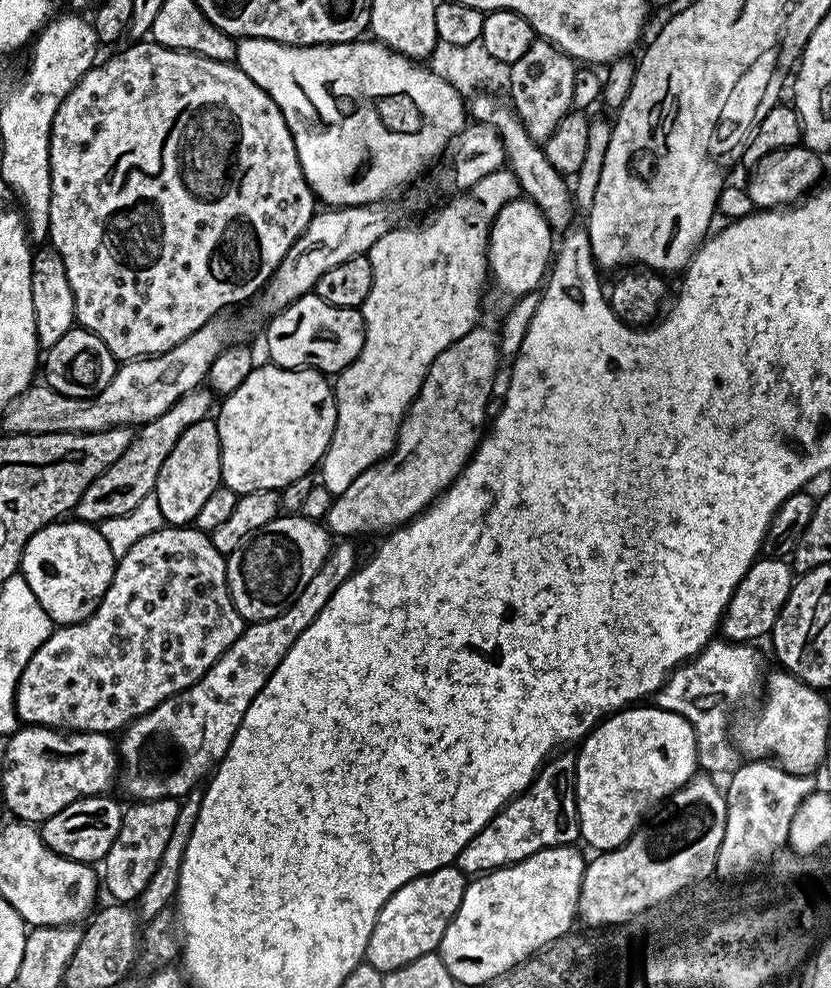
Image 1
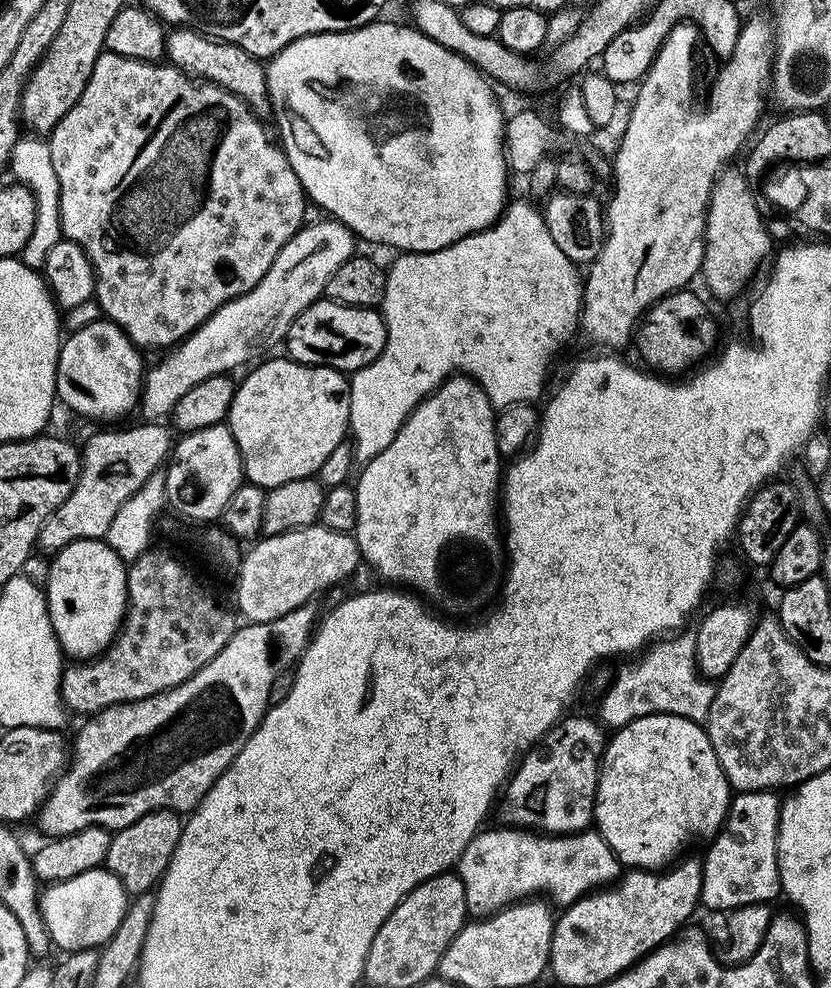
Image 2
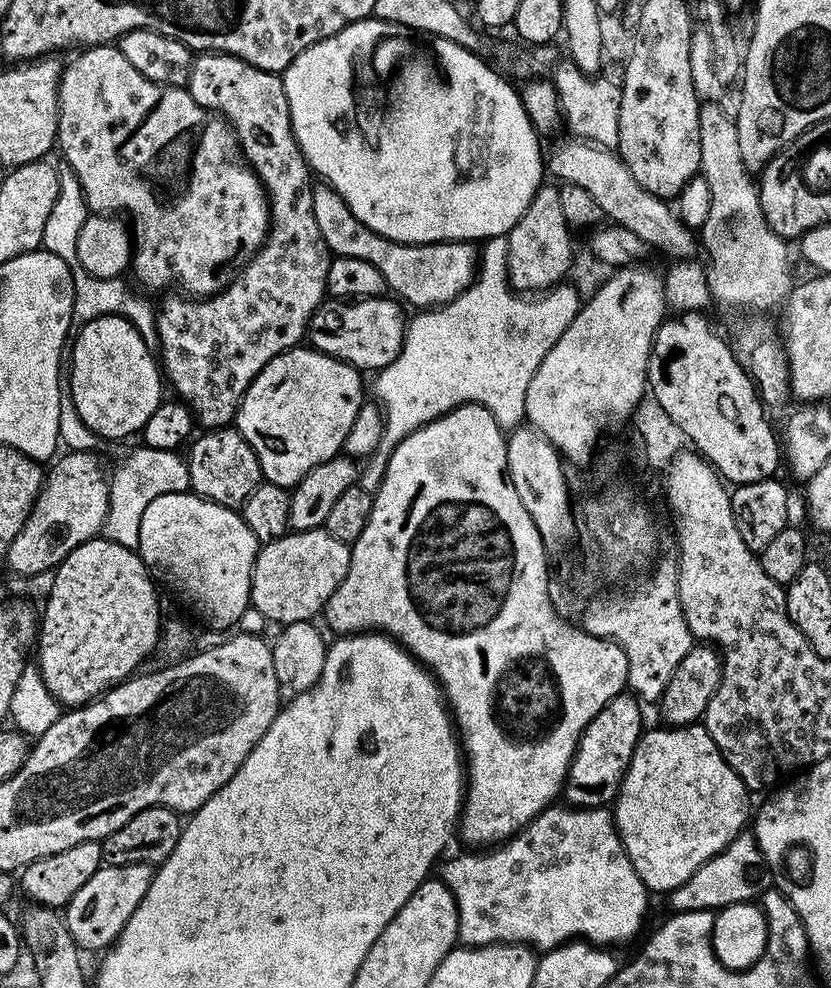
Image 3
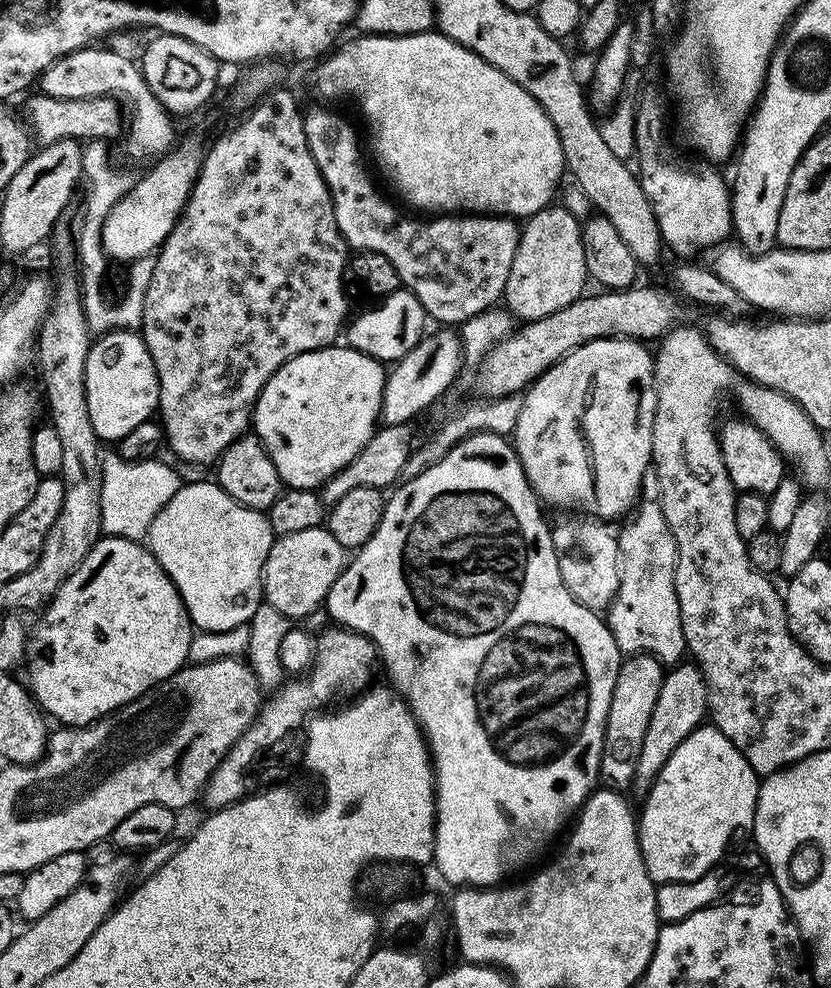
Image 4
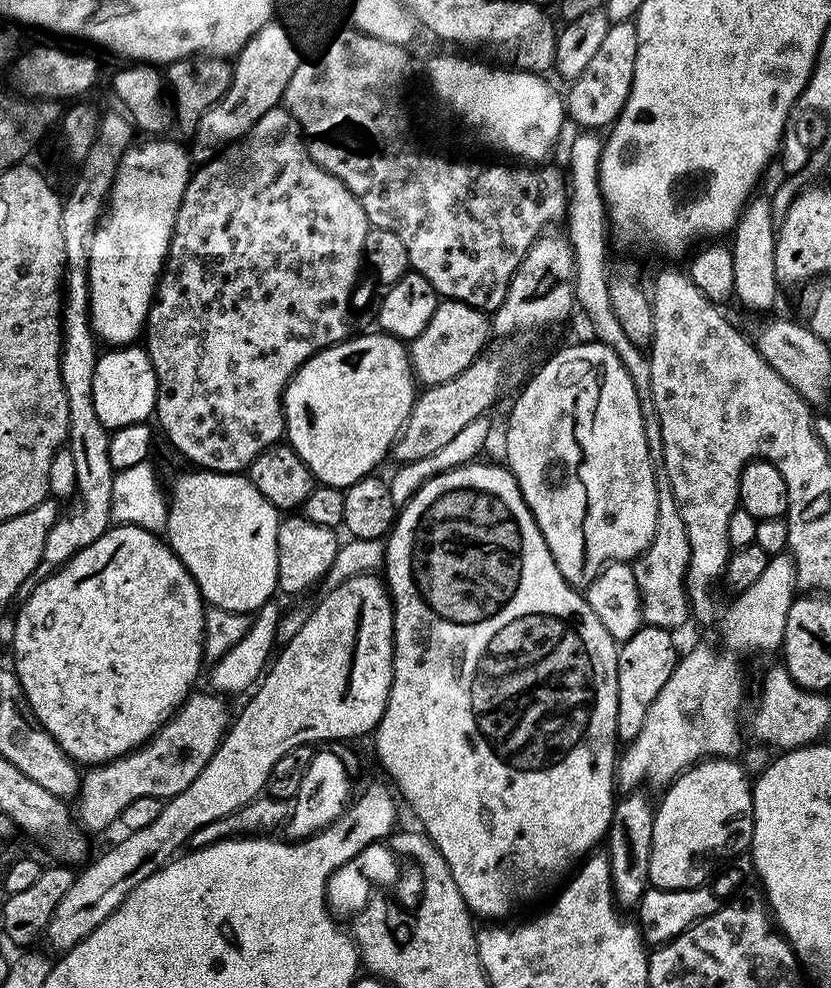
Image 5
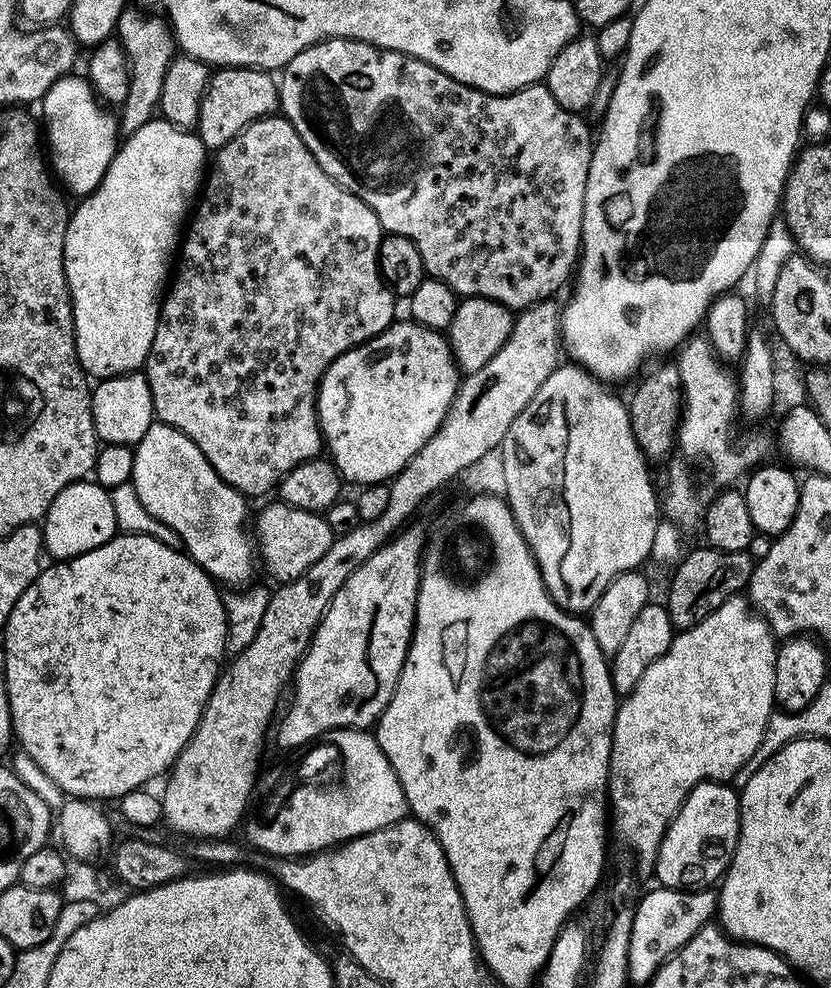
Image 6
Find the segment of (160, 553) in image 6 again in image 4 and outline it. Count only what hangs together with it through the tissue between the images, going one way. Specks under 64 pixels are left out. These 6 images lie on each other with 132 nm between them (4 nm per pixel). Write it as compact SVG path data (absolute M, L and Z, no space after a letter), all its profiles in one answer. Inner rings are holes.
M104 536L96 541L95 546L90 550L90 554L86 554L86 558L74 570L74 574L70 574L70 578L66 578L64 585L57 590L51 604L40 613L40 618L37 620L36 627L33 628L28 642L26 668L28 664L29 681L27 680L27 683L30 685L30 692L36 704L52 720L53 718L60 720L56 722L70 728L81 728L94 723L95 720L101 720L103 716L109 716L111 712L115 712L123 704L129 704L140 696L151 693L157 684L168 680L178 669L185 667L189 663L188 655L190 654L193 635L192 620L188 617L188 611L174 586L174 582L165 574L162 566L152 557L152 553L148 551L147 547L143 543L127 540L121 536Z

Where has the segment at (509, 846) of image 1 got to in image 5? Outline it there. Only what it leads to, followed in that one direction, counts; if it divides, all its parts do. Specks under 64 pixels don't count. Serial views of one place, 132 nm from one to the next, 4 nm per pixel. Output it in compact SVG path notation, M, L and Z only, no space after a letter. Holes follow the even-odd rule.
M644 624L634 634L634 638L623 641L617 647L618 658L618 718L616 734L621 741L632 740L642 730L642 722L646 722L646 710L650 710L650 702L658 698L658 690L666 686L670 674L674 674L674 666L678 659L676 640L667 628L659 628L653 624Z

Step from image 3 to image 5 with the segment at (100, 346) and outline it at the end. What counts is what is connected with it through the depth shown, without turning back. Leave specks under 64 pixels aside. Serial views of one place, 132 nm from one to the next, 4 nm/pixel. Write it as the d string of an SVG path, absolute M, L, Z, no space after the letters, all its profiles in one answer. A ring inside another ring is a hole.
M128 346L123 350L108 352L110 353L106 356L101 355L97 359L92 387L94 414L97 415L98 422L109 430L145 423L156 410L156 375L152 370L152 364L148 361L147 351L140 346Z

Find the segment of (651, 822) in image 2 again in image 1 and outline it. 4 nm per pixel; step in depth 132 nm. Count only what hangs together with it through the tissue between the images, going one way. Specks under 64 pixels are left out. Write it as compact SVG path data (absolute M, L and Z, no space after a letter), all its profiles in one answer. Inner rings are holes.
M629 706L601 720L579 745L576 757L576 809L580 840L596 848L597 853L609 852L622 846L640 827L642 821L661 802L674 795L686 782L697 775L696 735L682 718L655 706Z

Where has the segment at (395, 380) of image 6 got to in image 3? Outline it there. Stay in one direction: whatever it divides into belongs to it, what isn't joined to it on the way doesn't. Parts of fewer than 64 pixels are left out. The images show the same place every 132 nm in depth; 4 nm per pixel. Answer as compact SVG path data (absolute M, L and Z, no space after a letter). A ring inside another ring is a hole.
M297 346L278 354L278 358L269 362L254 382L250 382L250 390L246 390L236 411L234 427L246 442L250 442L260 463L260 475L267 483L291 490L311 468L341 455L346 434L350 434L350 426L354 426L358 410L366 403L360 376L361 373L346 362L317 352L311 346Z

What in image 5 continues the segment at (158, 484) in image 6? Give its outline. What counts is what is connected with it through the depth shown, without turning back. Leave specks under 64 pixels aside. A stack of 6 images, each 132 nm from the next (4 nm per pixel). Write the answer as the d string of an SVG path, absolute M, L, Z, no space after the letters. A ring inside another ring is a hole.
M188 470L170 488L166 543L194 578L200 595L211 607L224 611L255 613L264 603L277 595L278 530L282 513L248 481L247 475L231 472Z

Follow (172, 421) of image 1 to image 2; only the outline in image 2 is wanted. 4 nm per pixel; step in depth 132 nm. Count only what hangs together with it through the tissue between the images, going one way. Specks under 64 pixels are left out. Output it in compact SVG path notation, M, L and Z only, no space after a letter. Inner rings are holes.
M143 423L136 424L133 428L116 428L113 432L96 432L85 444L82 444L78 482L74 490L70 490L70 498L66 498L66 502L62 502L62 506L58 506L58 510L54 510L54 514L50 514L46 522L42 522L42 530L36 539L39 551L55 554L70 546L70 542L107 537L110 522L114 522L114 514L118 514L118 510L135 492L142 490L142 486L151 476L161 471L162 465L169 459L170 449L174 444L173 433L167 423Z

